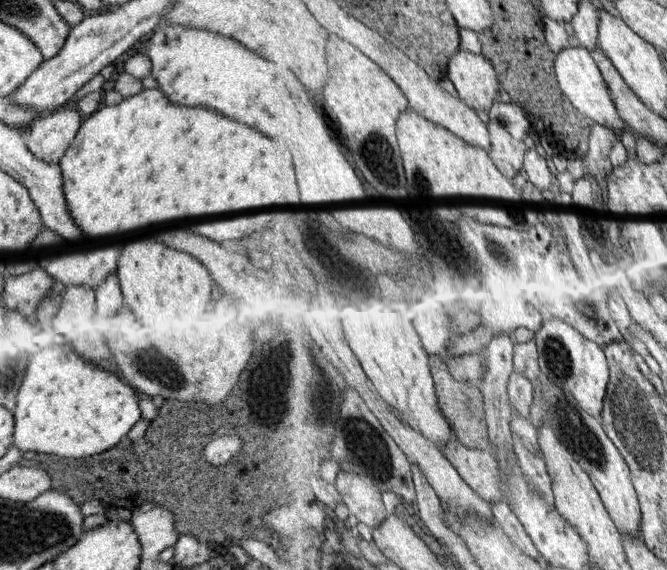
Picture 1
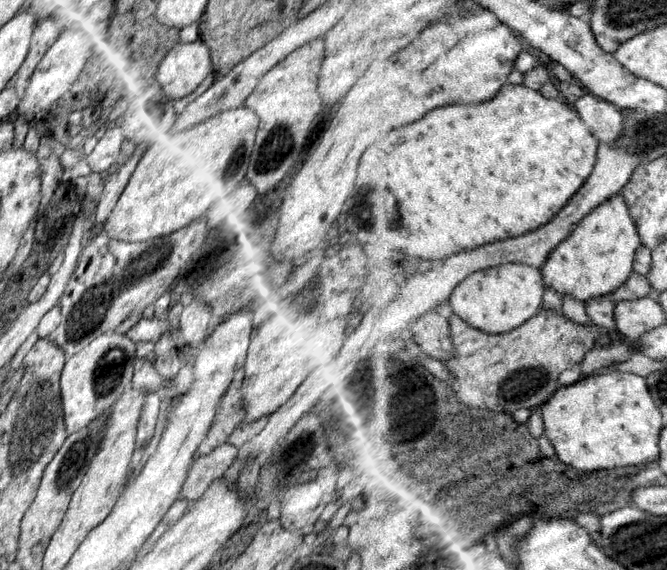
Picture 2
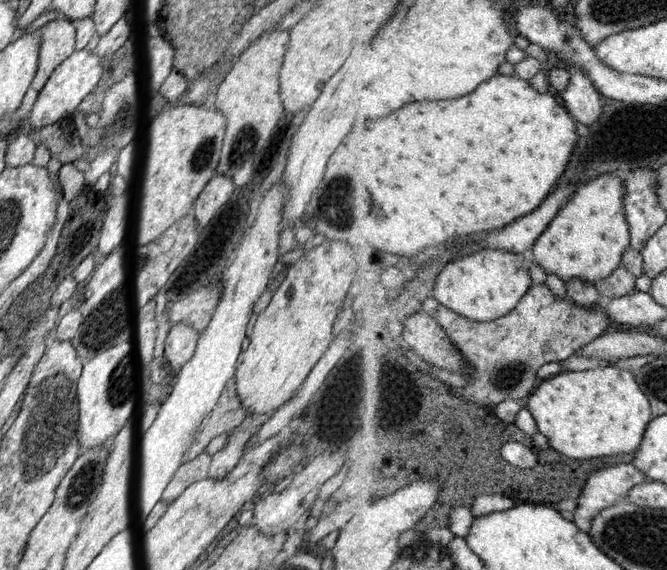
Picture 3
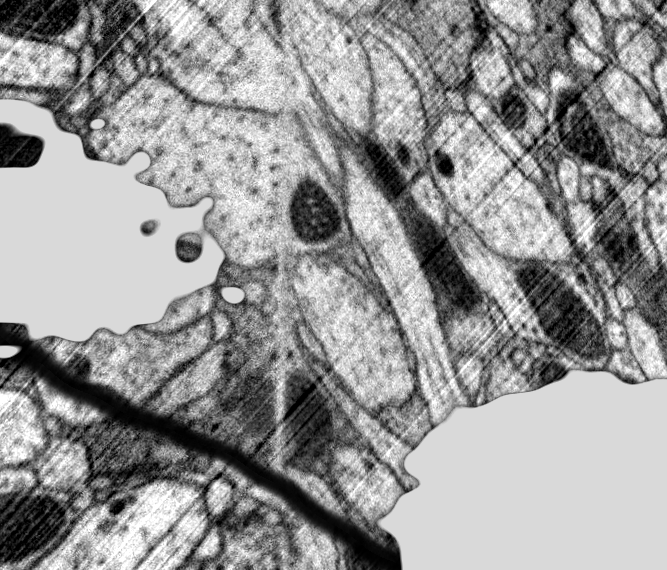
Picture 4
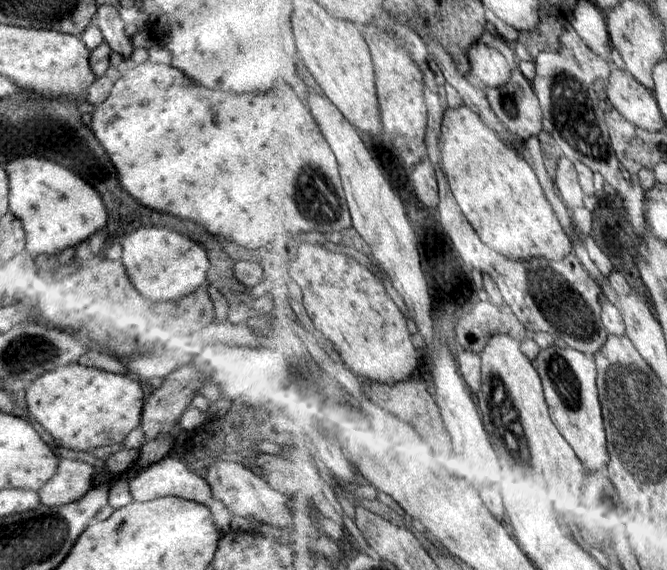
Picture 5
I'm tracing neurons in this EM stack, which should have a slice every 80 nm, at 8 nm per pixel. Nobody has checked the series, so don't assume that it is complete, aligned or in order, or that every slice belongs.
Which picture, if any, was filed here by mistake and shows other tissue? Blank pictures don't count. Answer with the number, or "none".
none

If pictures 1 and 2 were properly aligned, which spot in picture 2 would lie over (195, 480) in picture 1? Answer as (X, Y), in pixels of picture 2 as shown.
(484, 497)

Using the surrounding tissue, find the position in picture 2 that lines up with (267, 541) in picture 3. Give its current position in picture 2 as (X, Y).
(288, 534)

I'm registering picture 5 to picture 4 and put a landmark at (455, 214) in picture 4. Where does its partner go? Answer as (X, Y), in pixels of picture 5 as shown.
(449, 203)

